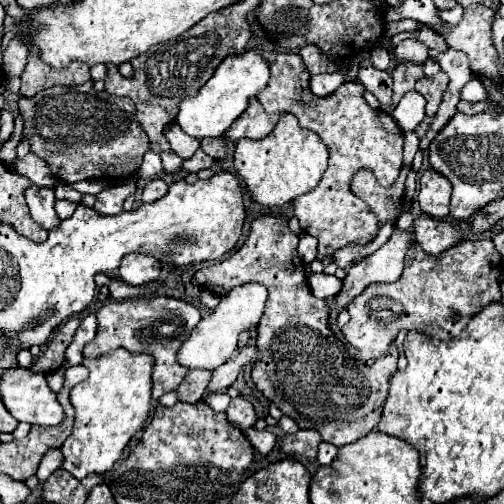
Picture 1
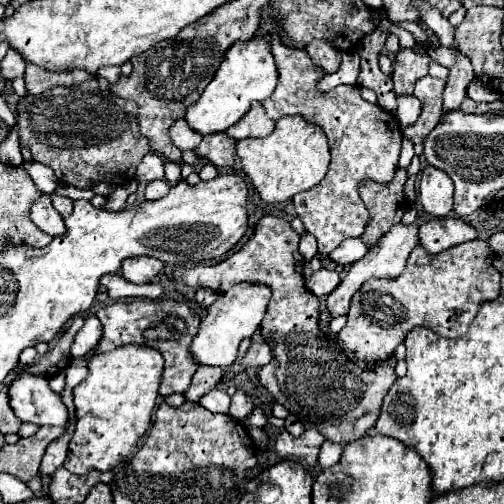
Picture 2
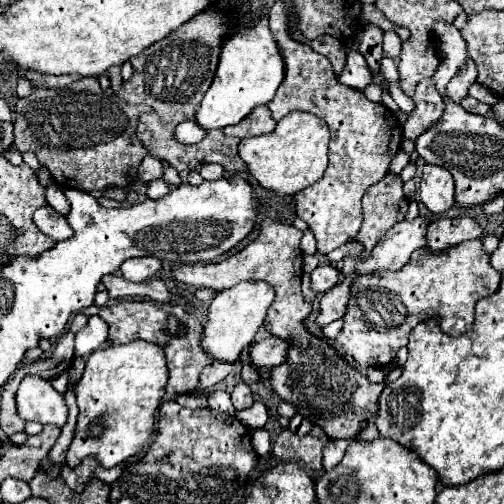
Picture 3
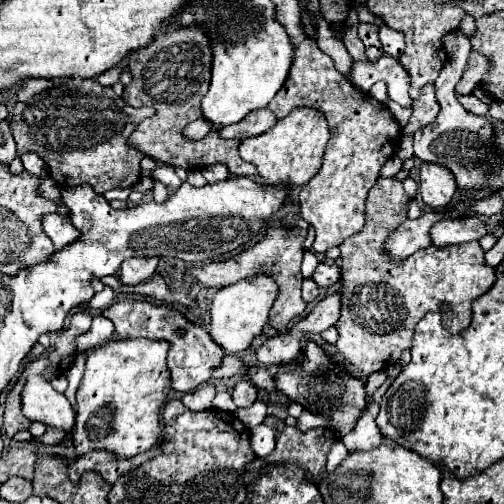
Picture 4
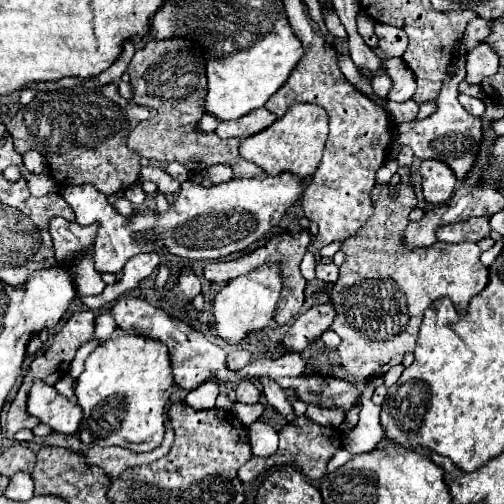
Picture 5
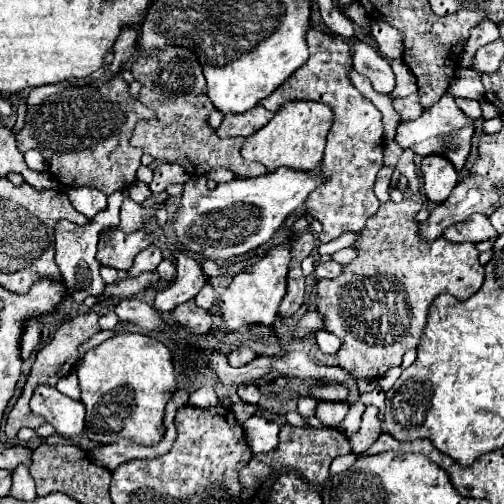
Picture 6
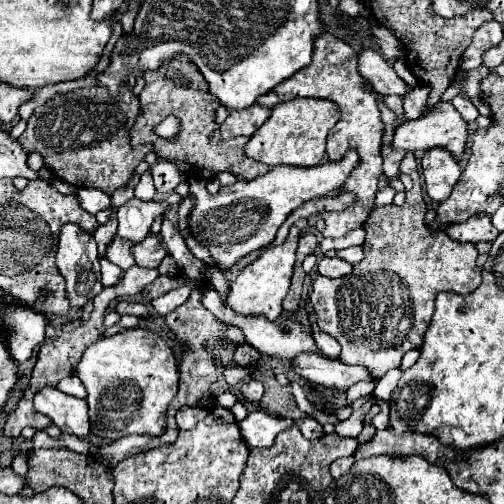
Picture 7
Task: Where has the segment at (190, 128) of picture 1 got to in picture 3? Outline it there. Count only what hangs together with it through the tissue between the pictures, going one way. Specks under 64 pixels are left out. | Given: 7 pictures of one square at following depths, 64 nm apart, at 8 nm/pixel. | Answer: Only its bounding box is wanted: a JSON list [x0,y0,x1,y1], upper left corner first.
[194,10,284,130]

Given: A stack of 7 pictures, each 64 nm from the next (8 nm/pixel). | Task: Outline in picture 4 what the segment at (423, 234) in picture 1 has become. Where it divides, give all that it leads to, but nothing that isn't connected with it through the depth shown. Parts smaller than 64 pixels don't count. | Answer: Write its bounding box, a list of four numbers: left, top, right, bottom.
[430,216,486,248]

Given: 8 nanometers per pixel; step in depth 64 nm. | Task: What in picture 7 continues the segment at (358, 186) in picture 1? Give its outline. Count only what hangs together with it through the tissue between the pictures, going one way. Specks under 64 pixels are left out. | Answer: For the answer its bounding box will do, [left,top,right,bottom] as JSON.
[310,152,482,380]

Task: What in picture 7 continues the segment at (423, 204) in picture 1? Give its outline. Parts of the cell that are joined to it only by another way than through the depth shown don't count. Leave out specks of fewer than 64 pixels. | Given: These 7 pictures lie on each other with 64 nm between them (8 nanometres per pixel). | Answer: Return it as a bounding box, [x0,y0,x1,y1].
[420,148,462,202]

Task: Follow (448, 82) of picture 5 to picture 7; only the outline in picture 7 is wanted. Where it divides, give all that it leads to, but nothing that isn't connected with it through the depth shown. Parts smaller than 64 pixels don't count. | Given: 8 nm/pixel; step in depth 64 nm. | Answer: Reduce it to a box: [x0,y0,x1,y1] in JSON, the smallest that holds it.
[392,102,468,160]

